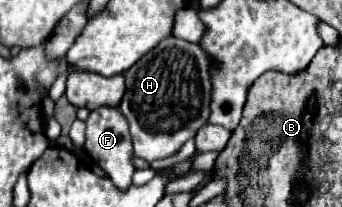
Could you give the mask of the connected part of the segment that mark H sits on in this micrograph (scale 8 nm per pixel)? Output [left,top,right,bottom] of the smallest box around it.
[120,37,210,163]

